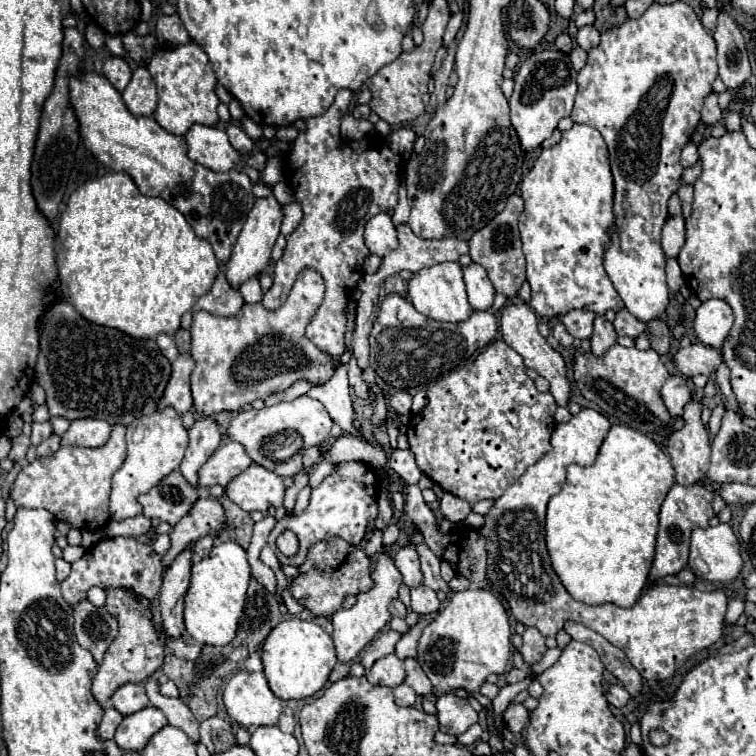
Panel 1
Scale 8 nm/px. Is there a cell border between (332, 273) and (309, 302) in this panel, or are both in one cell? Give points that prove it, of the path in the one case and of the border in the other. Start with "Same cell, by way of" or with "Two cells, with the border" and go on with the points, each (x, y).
Two cells, with the border (282, 305), (287, 300), (299, 273), (305, 267), (313, 268), (323, 276), (326, 287), (325, 296), (315, 316), (307, 325), (306, 330)

